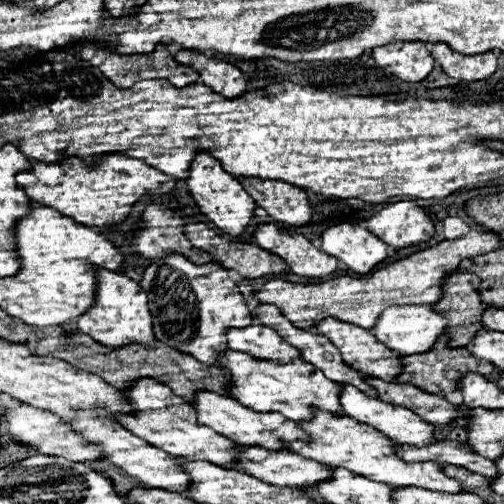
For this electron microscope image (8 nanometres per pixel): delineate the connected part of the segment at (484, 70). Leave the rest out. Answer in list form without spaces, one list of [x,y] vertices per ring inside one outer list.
[[[435,43],[431,53],[441,69],[453,79],[481,81],[489,79],[497,69],[497,57],[491,51],[479,55],[461,55],[451,51],[445,43]]]

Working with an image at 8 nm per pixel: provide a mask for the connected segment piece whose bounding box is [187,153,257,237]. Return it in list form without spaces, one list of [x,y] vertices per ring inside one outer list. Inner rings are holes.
[[[197,153],[197,157],[193,159],[191,175],[187,179],[187,187],[189,187],[197,207],[201,209],[201,213],[211,223],[215,223],[215,227],[221,229],[223,233],[227,233],[231,237],[239,237],[247,229],[247,225],[251,223],[251,217],[253,217],[253,211],[255,211],[257,203],[243,189],[239,179],[229,175],[221,167],[221,163],[217,159],[213,159],[209,153]]]

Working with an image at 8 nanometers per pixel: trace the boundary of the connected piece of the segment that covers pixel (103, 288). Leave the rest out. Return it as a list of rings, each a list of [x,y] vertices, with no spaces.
[[[99,271],[97,273],[97,285],[99,287],[97,287],[95,305],[77,319],[79,331],[89,335],[91,339],[95,339],[97,343],[101,343],[105,347],[113,347],[113,349],[133,345],[133,343],[155,345],[151,311],[147,307],[145,291],[139,287],[139,283],[135,283],[133,279],[129,279],[123,273]]]

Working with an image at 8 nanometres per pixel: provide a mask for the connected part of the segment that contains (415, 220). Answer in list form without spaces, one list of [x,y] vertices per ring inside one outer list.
[[[415,201],[389,203],[365,223],[373,235],[395,249],[425,243],[435,235],[431,217]]]

